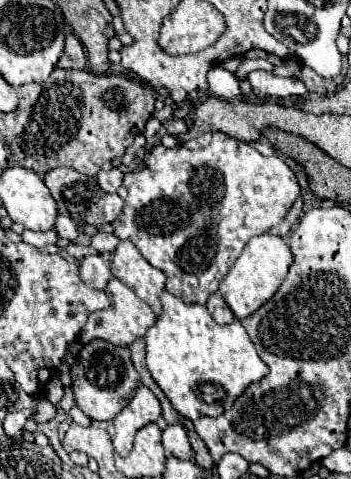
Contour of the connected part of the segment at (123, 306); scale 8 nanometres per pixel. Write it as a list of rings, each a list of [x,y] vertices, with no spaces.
[[[110,279],[106,293],[110,293],[112,297],[112,305],[108,311],[96,311],[88,317],[84,329],[82,329],[82,343],[90,343],[94,339],[104,339],[112,345],[120,345],[120,347],[130,347],[138,337],[144,337],[148,327],[152,327],[156,323],[156,315],[154,311],[148,307],[148,303],[144,303],[130,287],[126,287],[122,281],[118,279]]]

